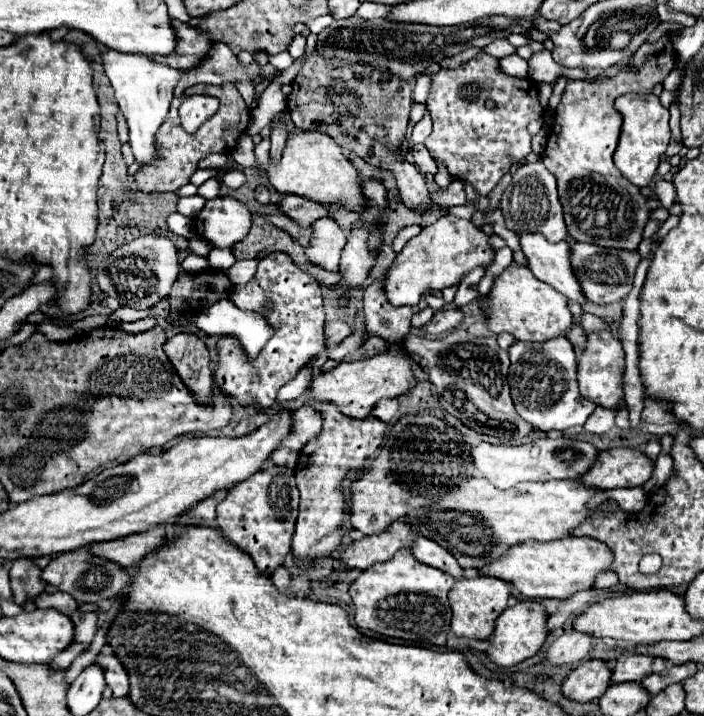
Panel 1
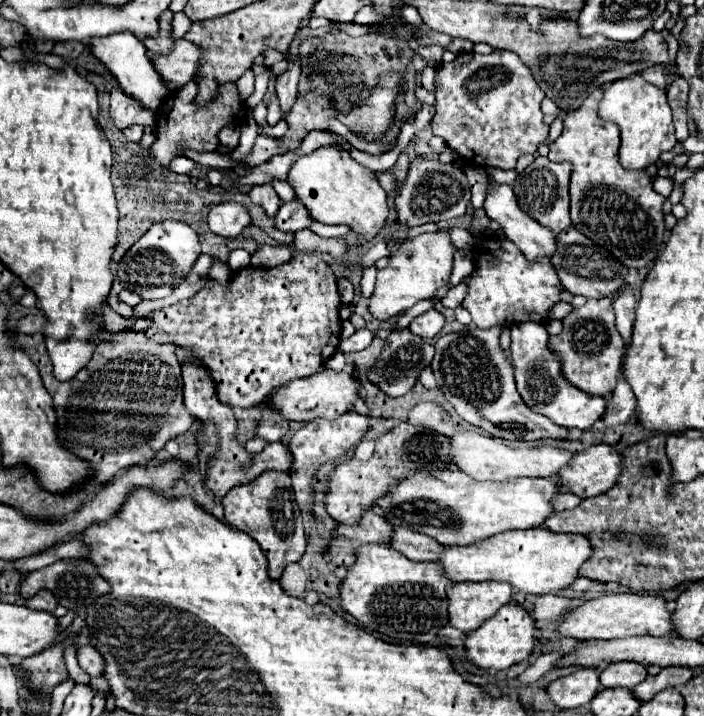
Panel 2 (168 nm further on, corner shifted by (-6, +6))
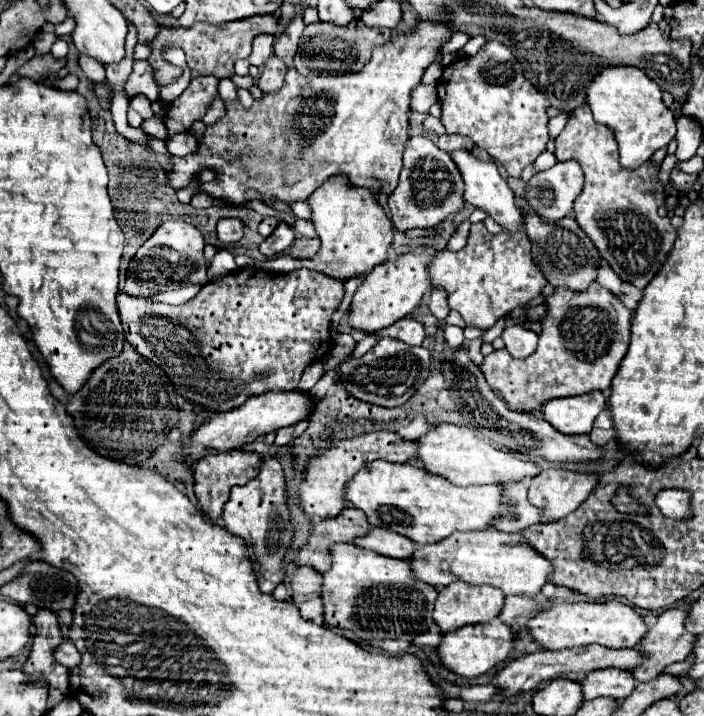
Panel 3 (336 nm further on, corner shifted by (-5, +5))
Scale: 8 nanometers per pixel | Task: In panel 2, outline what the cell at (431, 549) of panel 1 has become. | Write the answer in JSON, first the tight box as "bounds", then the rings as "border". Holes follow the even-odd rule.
{"bounds":[391,528,447,562],"border":[[[395,528],[391,548],[405,554],[409,560],[439,562],[439,556],[443,556],[443,548],[447,548],[447,546],[423,536],[421,532],[413,532],[409,528]]]}

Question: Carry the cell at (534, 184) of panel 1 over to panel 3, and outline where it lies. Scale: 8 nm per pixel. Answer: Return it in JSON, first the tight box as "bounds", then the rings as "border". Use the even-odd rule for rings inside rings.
{"bounds":[526,161,584,221],"border":[[[558,161],[552,169],[532,175],[526,199],[546,221],[558,221],[572,211],[572,203],[582,191],[584,173],[578,161]]]}

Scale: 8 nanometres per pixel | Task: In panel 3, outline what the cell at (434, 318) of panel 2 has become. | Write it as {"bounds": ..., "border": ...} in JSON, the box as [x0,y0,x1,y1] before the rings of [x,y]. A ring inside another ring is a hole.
{"bounds":[378,315,424,345],"border":[[[412,315],[408,317],[402,317],[400,321],[396,321],[394,325],[390,325],[388,329],[382,329],[378,333],[380,337],[390,337],[390,339],[398,339],[398,341],[404,341],[406,345],[422,345],[424,341],[424,325],[414,319]]]}

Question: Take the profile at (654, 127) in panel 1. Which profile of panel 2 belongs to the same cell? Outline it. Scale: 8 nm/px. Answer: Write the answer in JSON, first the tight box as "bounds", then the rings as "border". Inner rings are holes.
{"bounds":[599,74,677,170],"border":[[[637,74],[609,84],[599,104],[599,116],[615,122],[621,128],[619,162],[627,170],[645,170],[647,166],[655,164],[663,152],[673,150],[673,146],[677,144],[665,90],[649,84]]]}

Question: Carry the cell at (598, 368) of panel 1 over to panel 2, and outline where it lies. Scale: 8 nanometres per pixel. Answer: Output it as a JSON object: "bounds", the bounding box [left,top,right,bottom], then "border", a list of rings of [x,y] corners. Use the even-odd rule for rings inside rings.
{"bounds":[549,298,625,396],"border":[[[609,298],[587,300],[585,306],[575,308],[567,318],[563,318],[563,332],[559,336],[551,336],[549,346],[561,358],[565,378],[579,390],[595,396],[607,396],[615,390],[625,344],[615,328],[613,302]]]}

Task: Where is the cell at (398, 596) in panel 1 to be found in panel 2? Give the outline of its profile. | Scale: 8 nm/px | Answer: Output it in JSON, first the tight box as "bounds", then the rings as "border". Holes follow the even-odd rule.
{"bounds":[341,544,451,644],"border":[[[367,544],[363,548],[357,548],[357,562],[349,568],[347,578],[341,582],[341,606],[369,630],[377,630],[395,640],[429,644],[437,638],[439,630],[449,624],[449,584],[451,582],[447,580],[447,576],[443,576],[443,568],[439,568],[439,562],[411,562],[391,546]]]}

